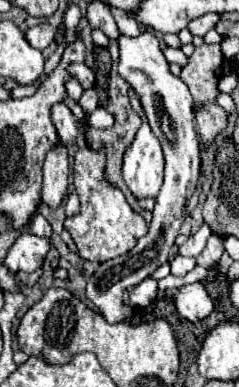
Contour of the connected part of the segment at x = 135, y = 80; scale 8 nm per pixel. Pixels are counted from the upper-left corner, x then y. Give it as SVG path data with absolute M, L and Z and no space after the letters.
M142 32L138 38L120 36L120 76L136 90L136 94L142 100L144 112L148 116L150 128L156 134L156 138L162 144L164 158L166 158L166 170L164 170L164 184L156 196L156 204L152 210L152 222L148 226L148 234L138 240L138 244L124 256L118 256L102 266L98 272L98 296L94 298L92 292L92 278L90 284L86 284L86 298L100 310L104 320L108 324L130 320L132 308L124 304L122 286L128 282L128 286L136 286L144 278L148 278L158 266L168 262L170 250L174 246L176 234L180 232L180 226L186 218L186 204L192 194L192 190L198 184L200 174L200 142L196 136L196 124L194 124L194 112L192 112L192 96L186 84L174 76L168 70L168 62L160 50L160 42L152 32Z

